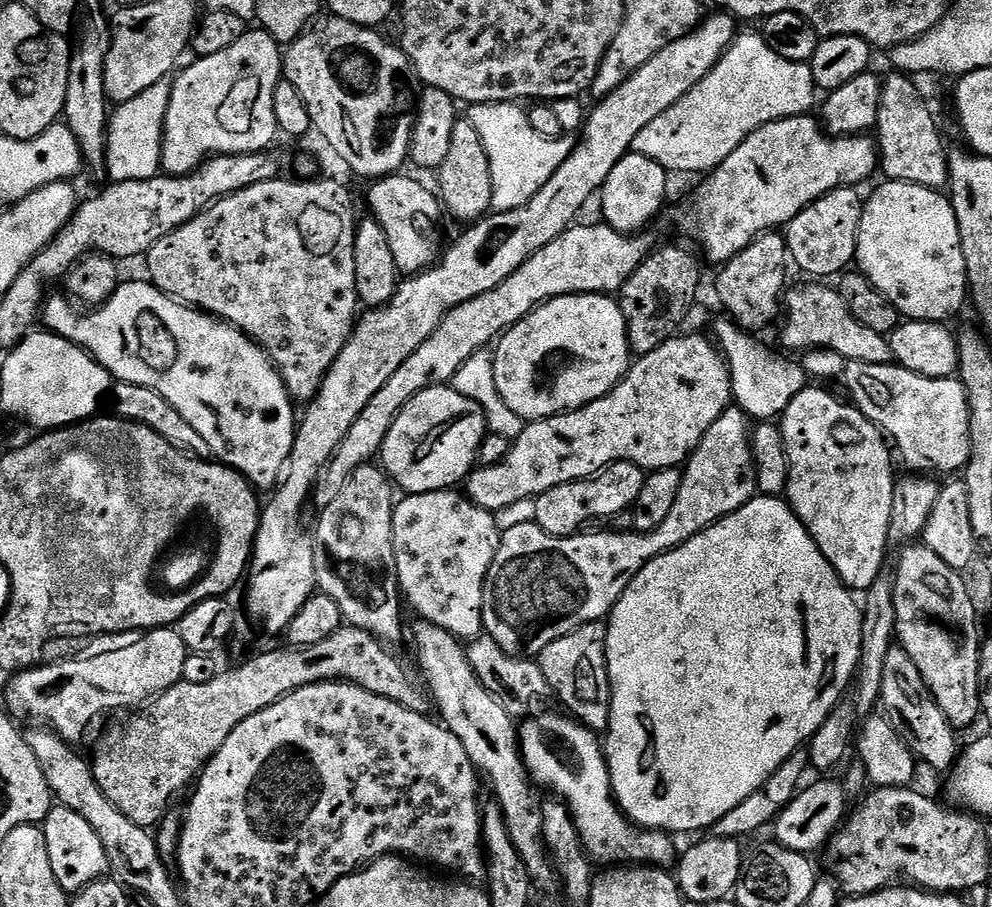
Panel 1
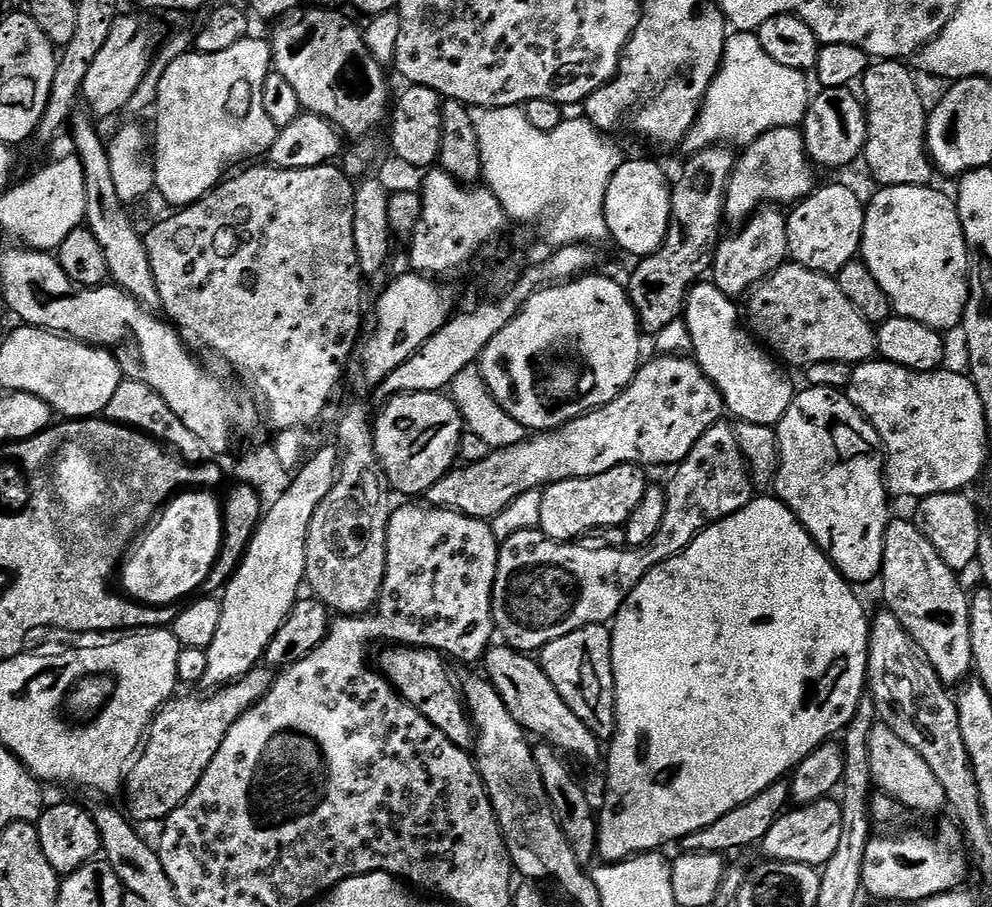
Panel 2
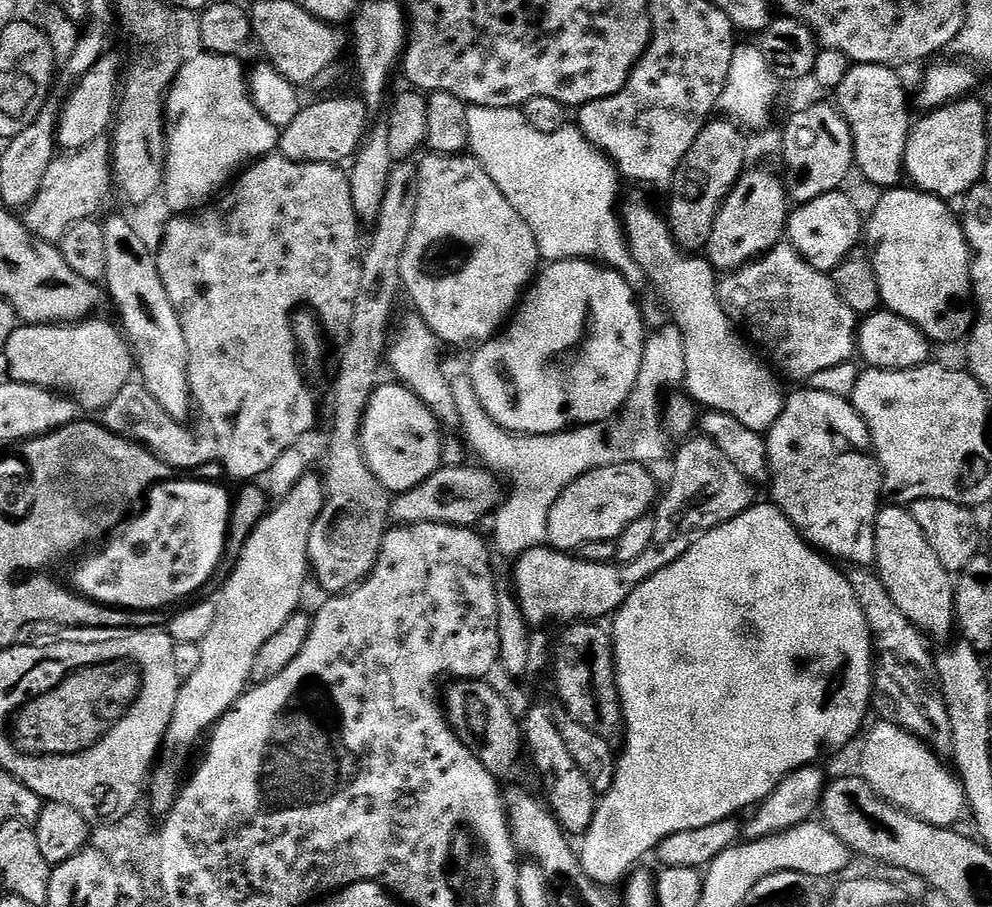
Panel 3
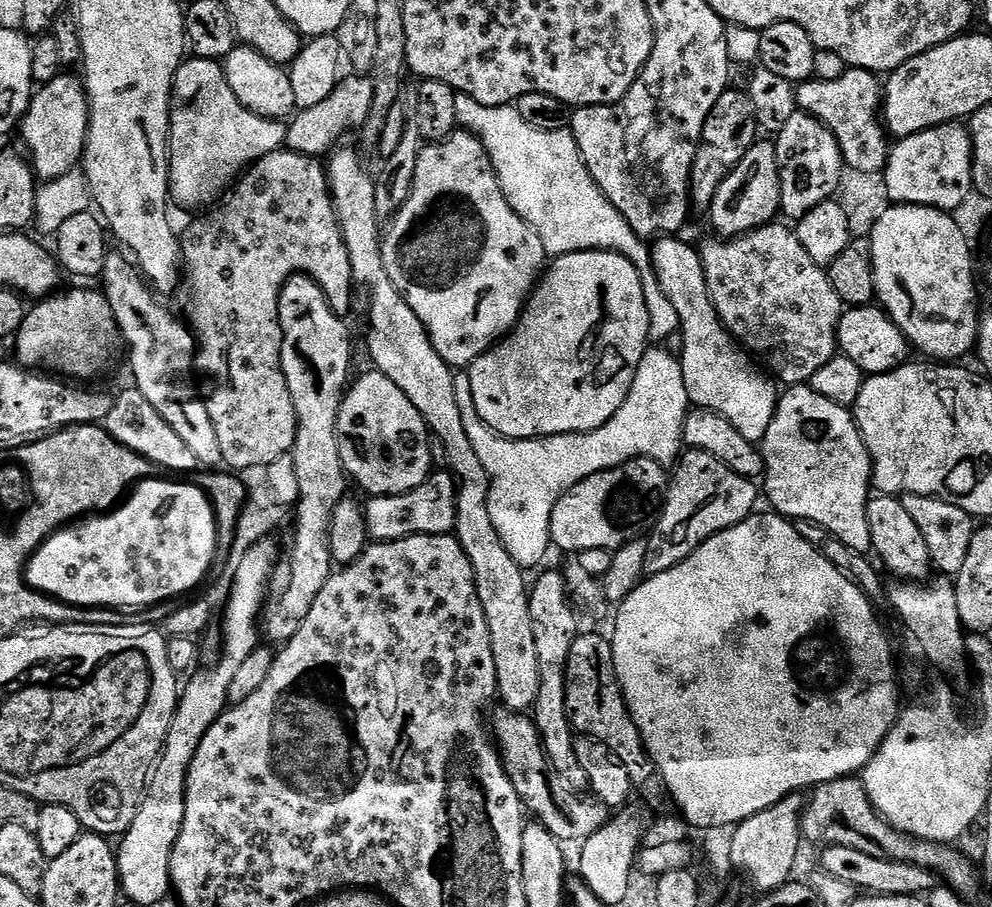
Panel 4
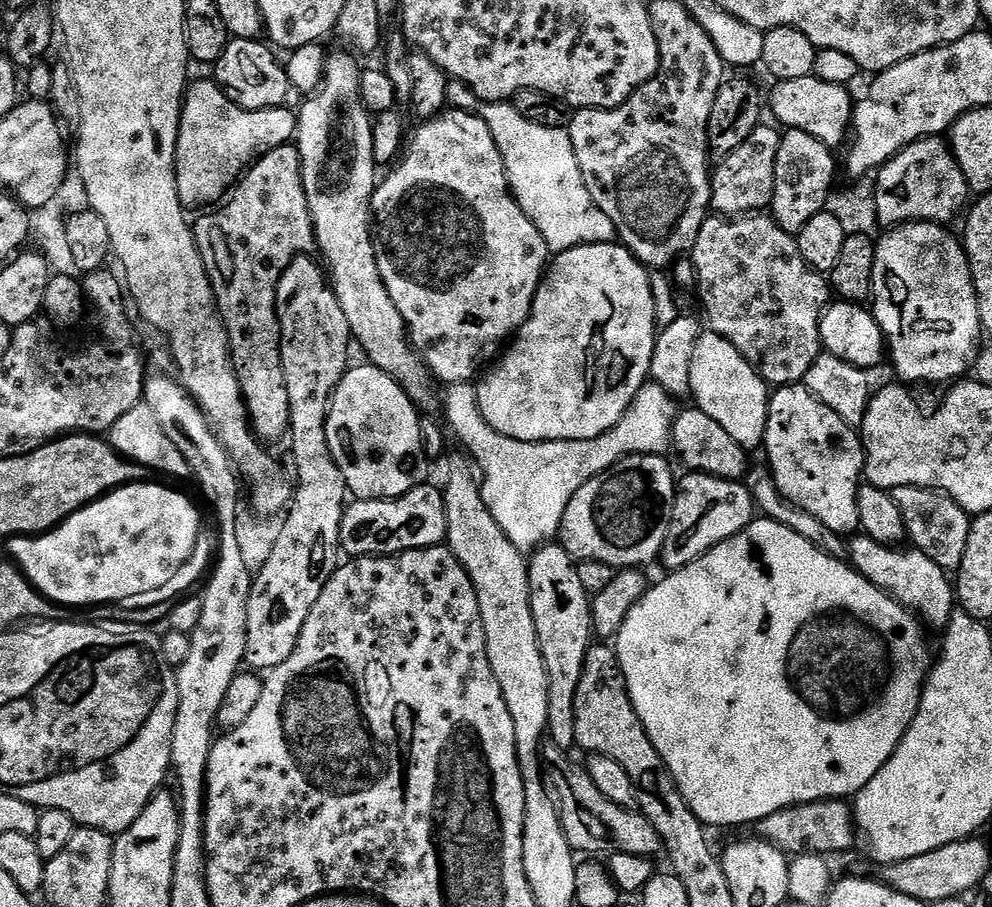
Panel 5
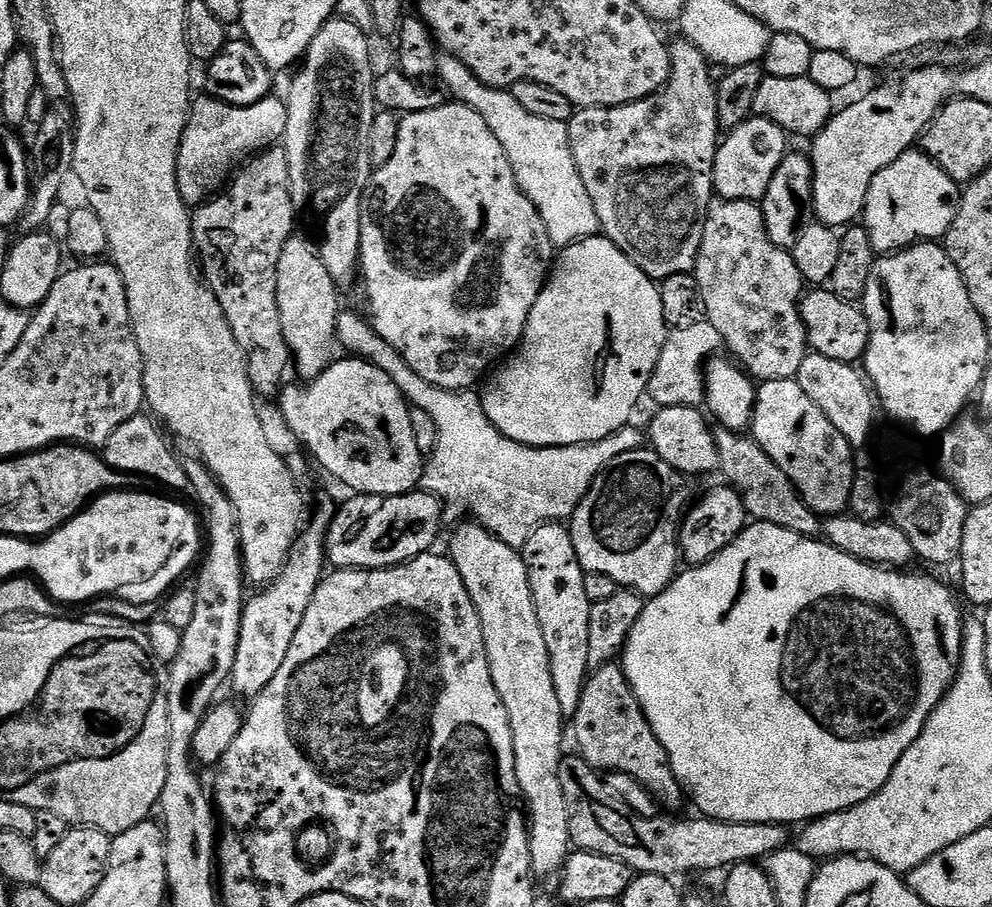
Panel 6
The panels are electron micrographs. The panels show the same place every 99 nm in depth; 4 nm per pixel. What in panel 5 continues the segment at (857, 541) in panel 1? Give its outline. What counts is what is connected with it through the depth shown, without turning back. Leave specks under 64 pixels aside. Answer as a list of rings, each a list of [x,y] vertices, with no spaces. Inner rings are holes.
[[[803,383],[785,384],[771,393],[762,448],[768,451],[766,464],[772,473],[772,480],[789,504],[806,510],[806,514],[814,514],[818,522],[830,526],[830,530],[839,536],[851,537],[859,529],[858,490],[864,474],[864,442],[857,429],[842,422],[842,418],[838,418],[830,406],[818,402],[818,398],[814,398]]]

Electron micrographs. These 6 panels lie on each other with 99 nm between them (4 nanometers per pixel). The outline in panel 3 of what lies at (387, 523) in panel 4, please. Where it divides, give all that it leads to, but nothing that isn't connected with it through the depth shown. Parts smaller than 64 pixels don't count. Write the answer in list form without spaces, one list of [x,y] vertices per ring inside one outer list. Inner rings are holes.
[[[441,466],[436,469],[434,474],[430,474],[430,478],[426,478],[418,486],[414,486],[410,490],[399,493],[392,501],[391,519],[397,525],[402,524],[421,524],[422,522],[438,522],[439,524],[453,524],[454,526],[462,526],[470,528],[479,525],[479,520],[484,520],[493,515],[499,509],[502,503],[502,491],[500,492],[500,484],[502,480],[497,473],[489,470],[487,467],[470,468],[463,466],[458,468],[447,468]]]

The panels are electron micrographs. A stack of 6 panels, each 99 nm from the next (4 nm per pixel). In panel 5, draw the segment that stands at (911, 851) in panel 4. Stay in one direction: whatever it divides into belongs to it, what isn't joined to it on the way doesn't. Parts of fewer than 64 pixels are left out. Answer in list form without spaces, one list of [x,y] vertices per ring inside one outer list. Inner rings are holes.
[[[819,800],[809,804],[795,804],[756,821],[755,835],[770,842],[789,858],[804,853],[828,858],[831,857],[831,852],[846,851],[855,842],[856,836],[858,840],[853,809],[849,805],[847,808],[846,805],[844,800]]]

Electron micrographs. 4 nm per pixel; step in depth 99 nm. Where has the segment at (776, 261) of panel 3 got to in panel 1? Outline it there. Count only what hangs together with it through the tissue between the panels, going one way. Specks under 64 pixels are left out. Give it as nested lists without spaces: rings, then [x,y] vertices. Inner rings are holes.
[[[808,282],[797,288],[789,287],[782,300],[782,325],[780,340],[787,351],[792,354],[803,354],[809,350],[837,352],[844,361],[857,360],[871,364],[891,364],[892,345],[888,336],[878,334],[878,330],[870,330],[870,326],[862,326],[854,314],[850,314],[850,306],[842,302],[842,294],[835,288],[827,288],[824,282]]]

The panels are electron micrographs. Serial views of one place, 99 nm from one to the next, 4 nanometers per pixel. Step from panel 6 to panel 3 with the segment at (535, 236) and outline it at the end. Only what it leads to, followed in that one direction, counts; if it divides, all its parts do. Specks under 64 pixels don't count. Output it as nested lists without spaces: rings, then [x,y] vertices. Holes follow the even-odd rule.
[[[428,154],[424,161],[419,161],[417,196],[413,230],[402,253],[400,282],[403,291],[406,294],[408,291],[416,307],[413,308],[415,315],[421,316],[445,345],[479,346],[505,327],[526,289],[533,283],[542,264],[538,242],[534,234],[530,234],[530,226],[520,217],[518,210],[506,202],[502,190],[494,186],[490,174],[486,174],[471,154]]]

